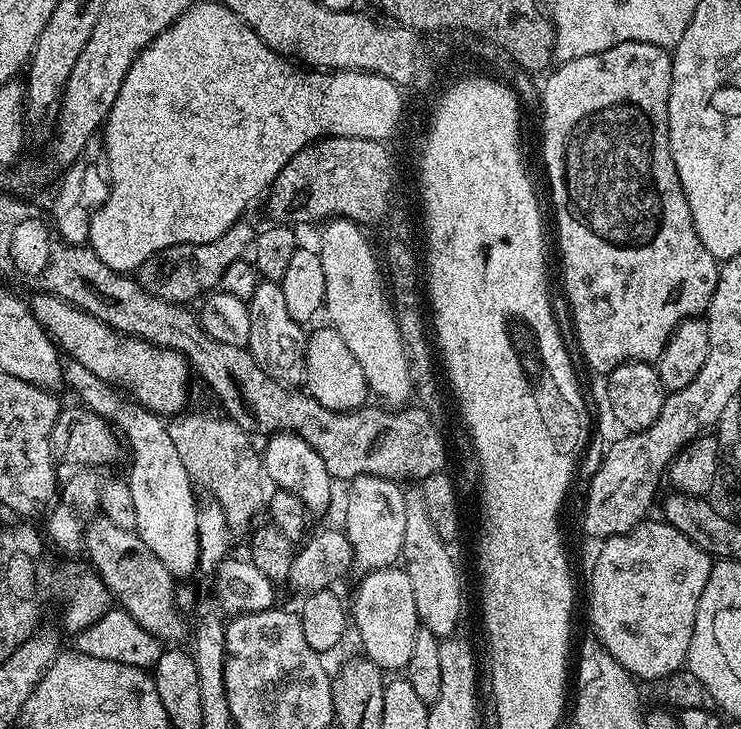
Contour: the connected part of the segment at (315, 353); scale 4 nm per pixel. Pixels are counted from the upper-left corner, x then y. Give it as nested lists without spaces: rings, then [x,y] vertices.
[[[331,326],[316,328],[307,333],[306,374],[303,387],[308,395],[313,396],[326,410],[335,412],[352,412],[355,408],[365,407],[369,403],[370,389],[366,382],[366,374],[362,374],[362,366],[358,358],[354,358],[350,346],[342,339],[342,334]]]

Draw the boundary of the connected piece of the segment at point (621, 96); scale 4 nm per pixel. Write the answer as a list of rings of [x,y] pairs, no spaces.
[[[622,42],[598,54],[563,61],[547,73],[548,81],[538,96],[540,112],[544,115],[544,168],[548,171],[548,188],[552,191],[552,208],[556,211],[556,236],[560,239],[560,256],[564,259],[564,292],[568,295],[568,308],[572,311],[572,328],[576,331],[576,344],[584,360],[596,372],[607,374],[619,364],[652,364],[660,359],[673,330],[683,320],[707,313],[708,303],[720,277],[718,262],[702,246],[694,230],[690,206],[680,185],[678,170],[668,141],[668,99],[672,81],[672,57],[669,49],[646,42]]]

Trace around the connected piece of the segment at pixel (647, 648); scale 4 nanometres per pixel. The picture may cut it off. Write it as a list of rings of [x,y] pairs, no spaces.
[[[649,519],[647,522],[641,522],[635,528],[630,529],[626,534],[607,537],[600,548],[600,553],[596,556],[596,565],[592,568],[592,589],[588,592],[588,616],[592,619],[592,628],[595,639],[600,641],[600,645],[613,656],[623,668],[625,668],[637,681],[657,680],[663,681],[665,678],[673,676],[675,672],[681,671],[685,667],[690,650],[690,642],[694,634],[696,625],[696,611],[698,602],[702,598],[702,590],[706,590],[706,582],[710,578],[710,570],[714,563],[713,557],[703,552],[690,538],[686,538],[674,526],[661,522],[659,519]]]

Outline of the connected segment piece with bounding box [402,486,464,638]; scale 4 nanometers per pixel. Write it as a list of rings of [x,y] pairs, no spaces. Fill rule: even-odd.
[[[412,486],[404,492],[406,502],[406,538],[402,553],[402,567],[410,578],[410,587],[414,589],[414,606],[418,606],[420,623],[436,636],[447,638],[457,631],[460,615],[464,612],[464,596],[460,593],[460,572],[456,569],[456,560],[448,553],[449,545],[440,537],[434,524],[430,522],[430,514],[426,514],[426,502],[422,498],[419,487]]]

